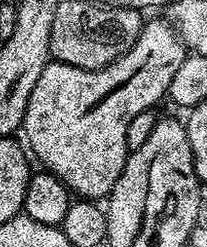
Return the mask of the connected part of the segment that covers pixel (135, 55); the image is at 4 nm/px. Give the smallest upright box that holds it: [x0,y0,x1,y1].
[23,18,186,202]

